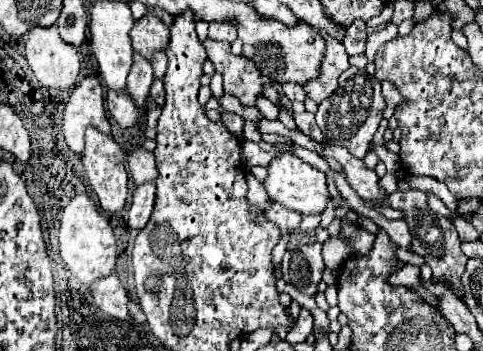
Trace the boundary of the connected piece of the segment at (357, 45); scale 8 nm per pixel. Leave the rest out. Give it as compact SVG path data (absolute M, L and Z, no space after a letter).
M355 20L355 24L351 24L351 28L345 32L343 38L343 46L349 54L357 54L357 52L365 52L365 40L363 40L363 32L365 32L365 22Z

